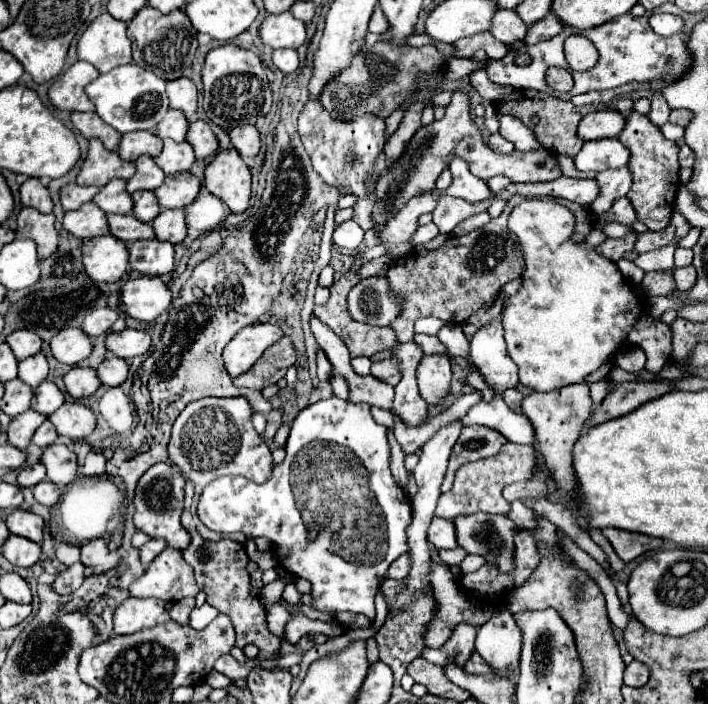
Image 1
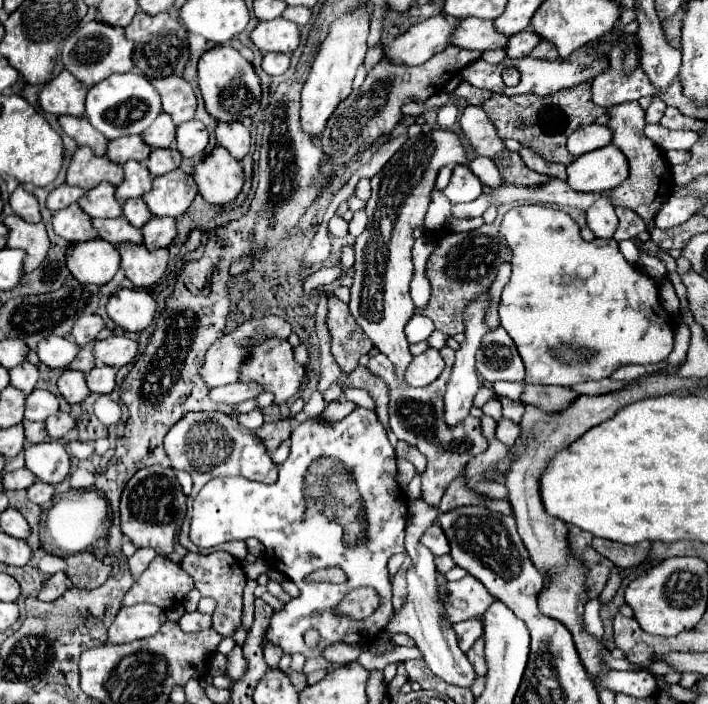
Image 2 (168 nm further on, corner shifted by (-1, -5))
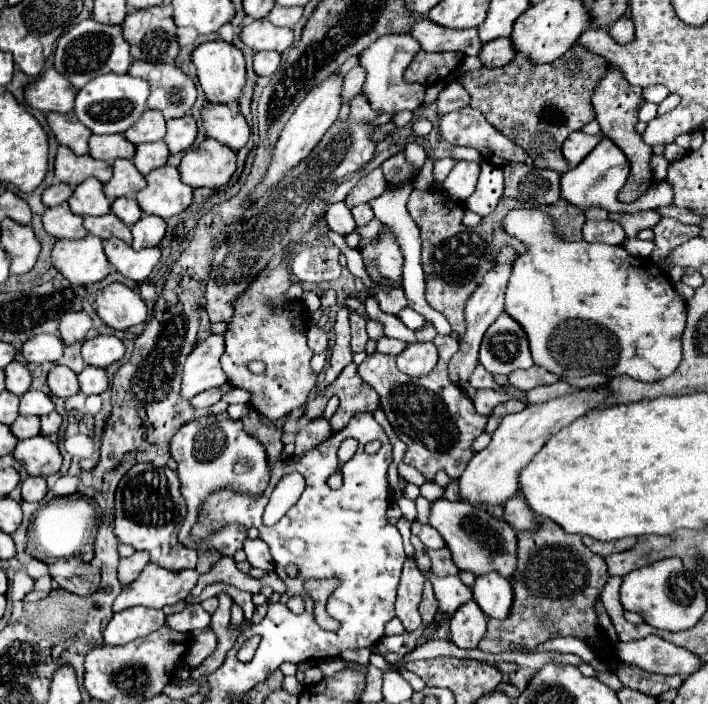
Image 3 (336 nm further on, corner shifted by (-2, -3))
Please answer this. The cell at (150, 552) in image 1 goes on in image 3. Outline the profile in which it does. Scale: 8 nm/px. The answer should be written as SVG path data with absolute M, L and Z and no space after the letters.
M136 551L132 557L120 559L118 581L122 581L122 585L132 583L142 573L142 569L146 567L146 563L148 563L148 553L146 551Z

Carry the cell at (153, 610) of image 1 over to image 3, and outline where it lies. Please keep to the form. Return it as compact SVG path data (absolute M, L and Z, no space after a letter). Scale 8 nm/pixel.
M130 607L116 613L108 627L104 629L104 643L106 645L126 645L138 637L146 637L152 631L164 625L164 611L162 609L148 609L148 607Z

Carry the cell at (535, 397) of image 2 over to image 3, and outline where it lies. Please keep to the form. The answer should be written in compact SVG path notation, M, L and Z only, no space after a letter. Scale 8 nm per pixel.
M532 365L530 369L516 369L516 373L508 375L508 385L528 391L534 389L538 385L548 385L548 383L556 383L558 377L548 373L546 369L540 369L540 365Z

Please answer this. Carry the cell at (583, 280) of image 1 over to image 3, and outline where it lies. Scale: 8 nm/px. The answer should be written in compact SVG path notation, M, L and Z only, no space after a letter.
M514 209L504 219L504 229L528 245L528 251L514 263L506 289L506 311L528 335L534 363L562 377L582 375L630 375L638 381L660 381L676 371L682 359L682 333L686 327L688 301L676 293L666 275L648 259L630 255L620 245L568 243L552 229L550 217L538 209Z

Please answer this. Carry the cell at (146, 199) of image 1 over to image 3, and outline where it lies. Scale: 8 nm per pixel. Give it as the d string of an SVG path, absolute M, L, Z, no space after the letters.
M120 197L120 199L114 199L112 205L110 205L112 213L116 217L120 217L120 221L124 221L128 227L132 227L140 217L142 217L142 211L138 207L138 203L132 199L132 197Z

